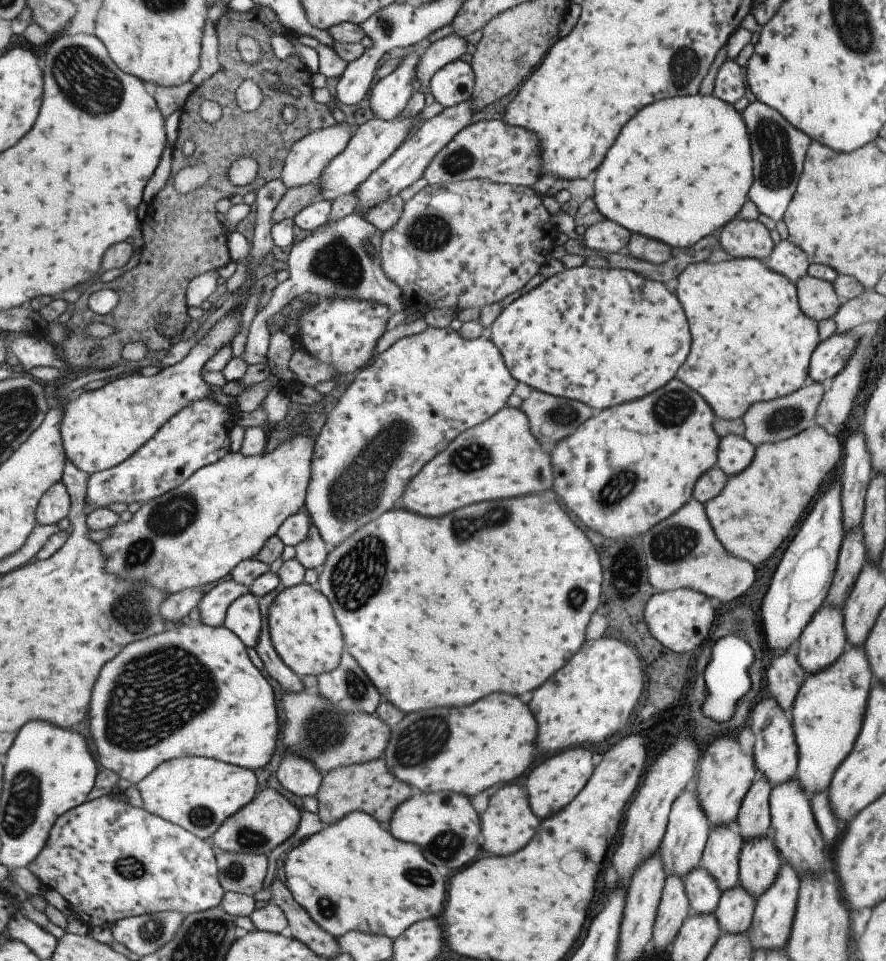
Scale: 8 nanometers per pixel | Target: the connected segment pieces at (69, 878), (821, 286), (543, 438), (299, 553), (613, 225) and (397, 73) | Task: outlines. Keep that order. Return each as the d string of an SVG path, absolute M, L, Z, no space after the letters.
M109 794L90 801L83 801L81 804L59 815L52 824L51 830L48 832L44 847L38 852L34 860L27 864L26 868L31 874L37 877L37 880L44 889L53 889L55 892L61 894L67 901L69 910L72 914L91 929L93 926L111 926L112 923L122 918L134 917L147 913L175 911L182 915L188 915L189 913L204 911L219 906L222 896L224 895L224 890L218 883L217 865L214 856L215 855L213 855L213 852L211 852L204 839L196 837L194 834L191 834L191 832L183 830L180 826L168 820L159 818L157 815L152 815L143 808L136 808L129 805L121 795Z
M805 274L794 285L798 307L805 316L814 321L833 318L841 301L835 294L832 283Z
M531 390L520 408L528 418L531 434L540 442L557 443L583 424L594 411L579 401Z
M310 523L307 536L294 546L294 558L304 569L319 570L325 562L329 547L319 536L317 528Z
M604 218L589 225L583 236L583 242L587 248L616 253L625 251L631 232L620 224Z
M411 53L400 58L393 72L373 84L368 101L375 118L388 121L395 119L403 110L413 93L411 90L418 56Z

